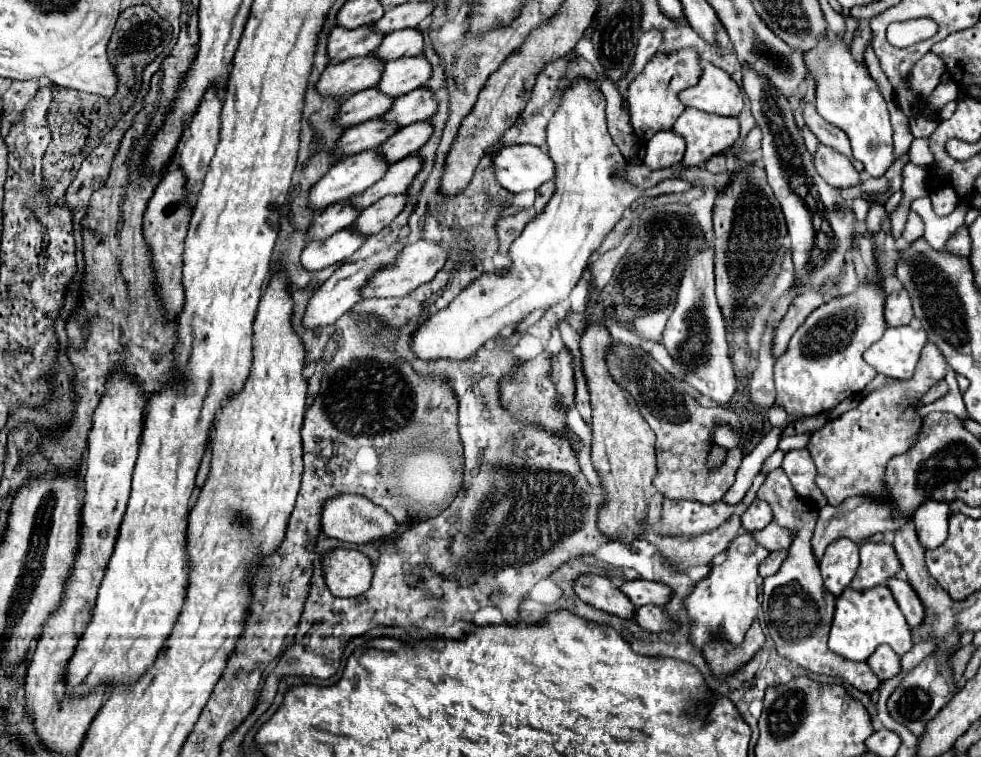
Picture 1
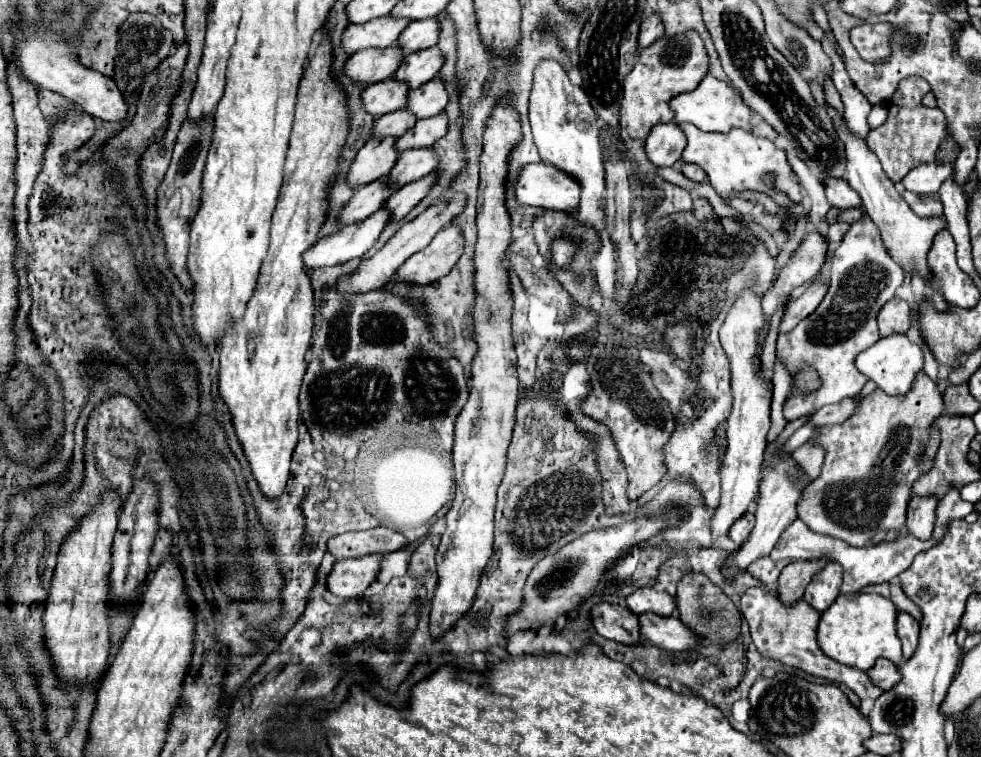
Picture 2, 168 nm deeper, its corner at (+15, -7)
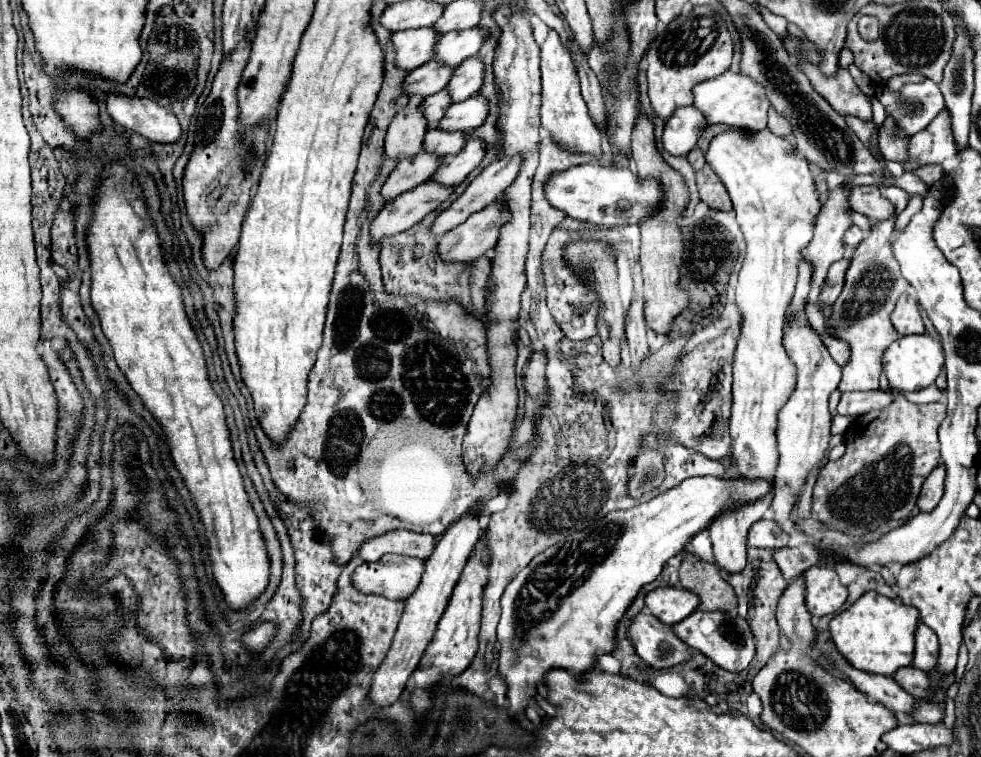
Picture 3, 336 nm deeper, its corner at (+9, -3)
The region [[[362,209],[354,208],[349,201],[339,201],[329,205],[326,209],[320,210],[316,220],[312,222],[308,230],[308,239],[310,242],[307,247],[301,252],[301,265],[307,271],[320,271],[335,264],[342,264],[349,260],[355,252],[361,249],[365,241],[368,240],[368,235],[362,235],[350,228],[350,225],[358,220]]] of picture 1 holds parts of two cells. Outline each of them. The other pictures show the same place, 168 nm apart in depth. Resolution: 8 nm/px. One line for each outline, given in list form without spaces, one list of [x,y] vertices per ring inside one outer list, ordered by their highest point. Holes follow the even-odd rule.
[[[339,201],[329,205],[326,209],[320,210],[316,220],[312,222],[308,230],[310,241],[324,241],[342,231],[358,220],[362,209],[354,208],[349,201]]]
[[[347,227],[324,241],[310,241],[301,252],[301,265],[307,271],[320,271],[335,264],[349,260],[361,249],[368,235],[362,235]]]

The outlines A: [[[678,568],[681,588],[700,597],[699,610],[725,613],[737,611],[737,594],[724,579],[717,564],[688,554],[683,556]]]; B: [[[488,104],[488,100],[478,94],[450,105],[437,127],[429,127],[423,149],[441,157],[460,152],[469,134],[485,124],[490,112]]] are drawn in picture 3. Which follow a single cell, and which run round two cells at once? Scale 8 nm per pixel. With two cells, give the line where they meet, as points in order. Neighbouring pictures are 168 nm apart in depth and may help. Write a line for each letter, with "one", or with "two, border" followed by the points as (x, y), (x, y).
A: one
B: two, border (436, 127), (443, 128), (446, 131), (461, 130), (468, 134)

